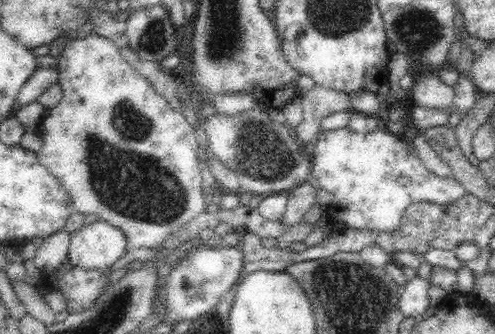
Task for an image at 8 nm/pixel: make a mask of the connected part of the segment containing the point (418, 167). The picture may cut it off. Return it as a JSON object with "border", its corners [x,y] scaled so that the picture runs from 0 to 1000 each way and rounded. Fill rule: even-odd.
{"border":[[[705,377],[675,392],[651,389],[634,446],[624,545],[671,578],[675,617],[655,641],[695,683],[796,692],[828,617],[853,605],[899,617],[941,578],[921,533],[889,533],[865,512],[840,458],[826,452],[820,425],[780,383],[731,401]]]}

